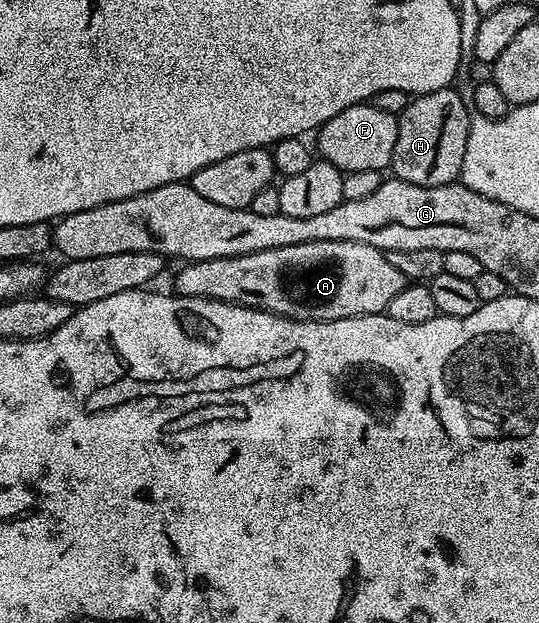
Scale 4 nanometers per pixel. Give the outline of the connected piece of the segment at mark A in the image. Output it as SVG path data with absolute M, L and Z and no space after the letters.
M318 240L310 244L294 244L290 248L250 252L246 256L190 262L181 267L176 274L174 287L179 297L235 302L237 306L281 314L284 318L293 318L295 322L329 322L363 314L383 314L387 311L390 300L394 300L394 296L398 296L398 292L402 292L406 285L402 272L390 265L384 251L370 244L358 244L350 240Z

